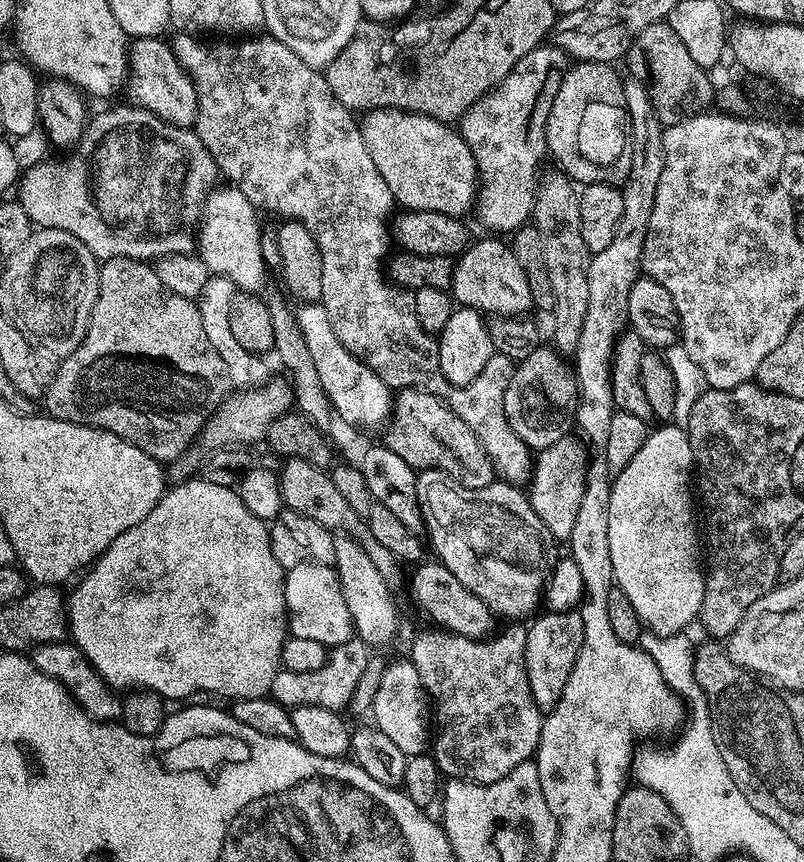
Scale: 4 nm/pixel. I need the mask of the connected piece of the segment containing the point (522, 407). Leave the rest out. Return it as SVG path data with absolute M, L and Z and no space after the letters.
M537 346L513 367L512 377L504 395L504 416L510 430L514 430L514 434L518 434L518 438L530 450L554 446L554 442L569 435L573 431L576 414L576 373L555 347L544 347Z

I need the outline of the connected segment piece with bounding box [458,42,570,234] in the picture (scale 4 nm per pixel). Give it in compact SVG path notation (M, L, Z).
M545 42L540 47L530 50L530 54L526 54L526 58L522 58L518 62L518 66L514 66L514 70L510 75L503 80L498 87L492 89L491 92L486 93L482 98L478 98L478 102L474 102L474 106L470 106L464 112L464 115L460 117L458 121L458 131L460 137L466 142L466 146L470 146L470 150L474 154L476 159L476 170L478 173L478 195L476 197L476 203L474 205L474 216L477 216L492 234L511 234L516 231L517 228L523 228L529 223L532 207L536 201L536 185L540 183L540 177L542 175L542 167L540 163L546 160L546 153L548 150L548 143L546 142L546 122L550 118L550 106L554 106L554 97L558 95L558 86L562 86L562 78L566 75L570 67L570 57L556 47L551 42Z

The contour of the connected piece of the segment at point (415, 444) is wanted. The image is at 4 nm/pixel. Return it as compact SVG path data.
M419 388L401 389L393 401L393 414L385 434L385 447L405 459L416 471L442 470L470 489L495 483L495 468L473 431L444 401L430 392Z

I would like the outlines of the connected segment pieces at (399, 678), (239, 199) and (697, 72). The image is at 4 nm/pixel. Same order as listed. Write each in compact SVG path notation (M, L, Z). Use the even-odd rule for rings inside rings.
M411 659L392 660L386 664L378 682L378 692L372 700L370 716L376 719L373 720L375 727L380 728L386 738L391 738L402 754L422 756L429 751L430 701Z
M220 186L209 192L204 201L204 211L198 229L198 255L206 262L209 273L225 276L242 292L259 293L264 284L264 255L260 241L262 229L258 210L242 194L231 186Z
M661 22L654 26L646 26L642 34L632 43L626 57L626 65L633 77L646 82L648 96L652 105L656 107L656 113L661 125L677 124L686 118L694 118L702 112L707 112L714 104L714 87L709 73L682 46L678 34L670 30L667 22Z

